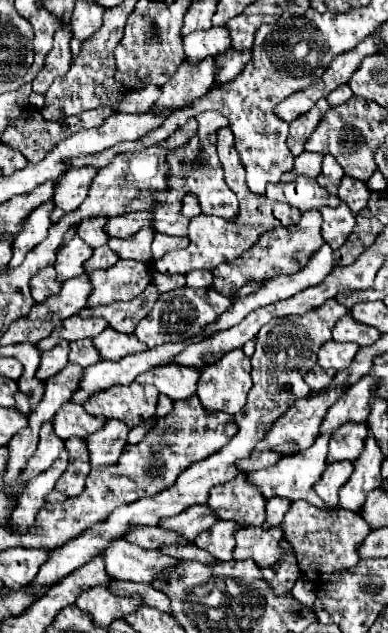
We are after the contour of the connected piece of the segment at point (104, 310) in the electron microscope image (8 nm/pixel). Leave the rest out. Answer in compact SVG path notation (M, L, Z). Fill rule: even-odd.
M148 285L146 291L142 291L142 295L134 297L132 301L124 303L110 303L110 305L100 305L100 307L84 307L78 311L78 317L82 319L90 319L90 317L102 317L108 321L108 325L120 333L128 333L132 335L138 321L142 317L146 317L154 303L158 301L158 291L154 285Z

